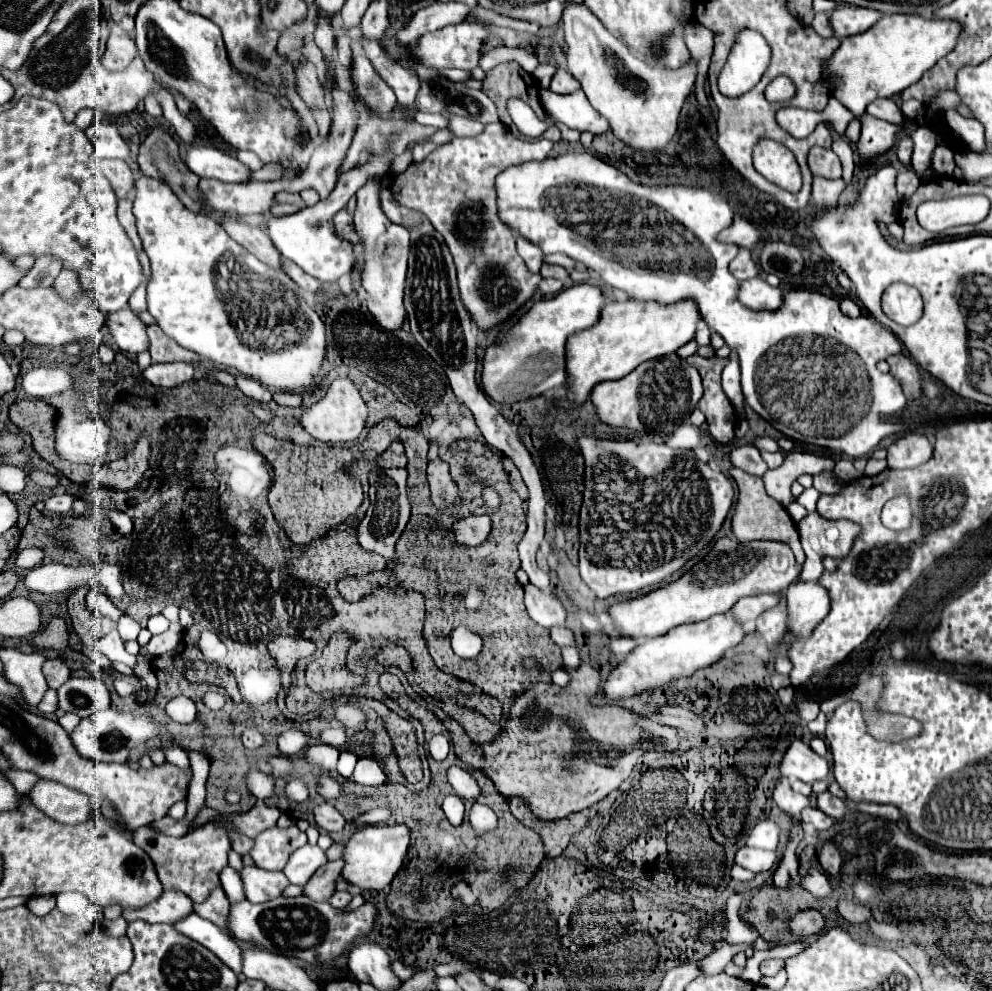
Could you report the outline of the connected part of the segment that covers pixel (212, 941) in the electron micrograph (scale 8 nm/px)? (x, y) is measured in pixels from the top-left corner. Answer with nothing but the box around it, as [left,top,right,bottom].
[175,914,241,974]

